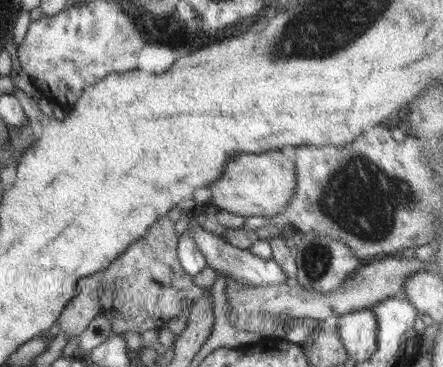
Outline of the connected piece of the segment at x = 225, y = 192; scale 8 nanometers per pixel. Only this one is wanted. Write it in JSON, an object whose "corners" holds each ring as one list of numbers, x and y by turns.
{"corners":[[269,150,263,154,235,154,227,158,221,170,221,178,207,186,211,192,203,194,203,198,211,200,219,210,227,210,243,218,279,216,289,206,297,186,295,168,291,162,293,160,285,158,279,150]]}

